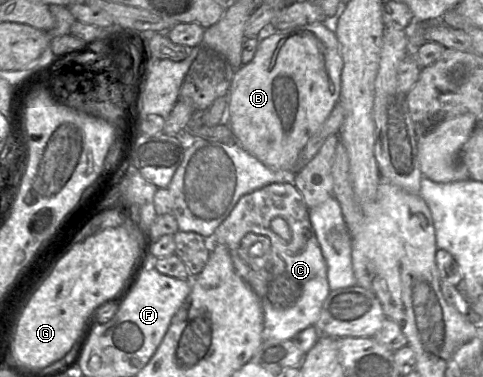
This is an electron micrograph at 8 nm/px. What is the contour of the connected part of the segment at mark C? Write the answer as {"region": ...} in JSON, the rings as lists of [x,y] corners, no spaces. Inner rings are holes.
{"region":[[[272,183],[242,196],[212,237],[205,238],[209,252],[214,251],[217,244],[228,247],[235,271],[260,299],[264,312],[263,341],[292,339],[305,328],[315,326],[331,290],[327,280],[327,264],[310,222],[309,208],[293,183]],[[276,217],[288,223],[290,241],[284,241],[272,231],[270,223]],[[248,233],[263,235],[270,240],[270,260],[259,270],[253,270],[238,255],[241,240]]]}

